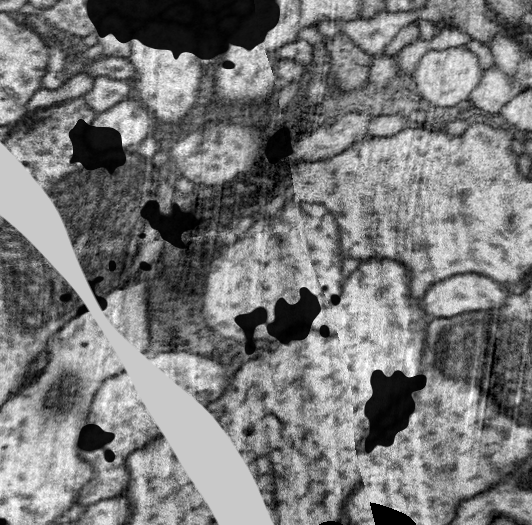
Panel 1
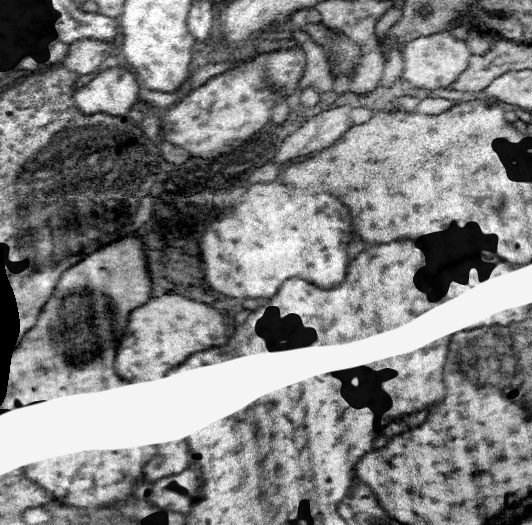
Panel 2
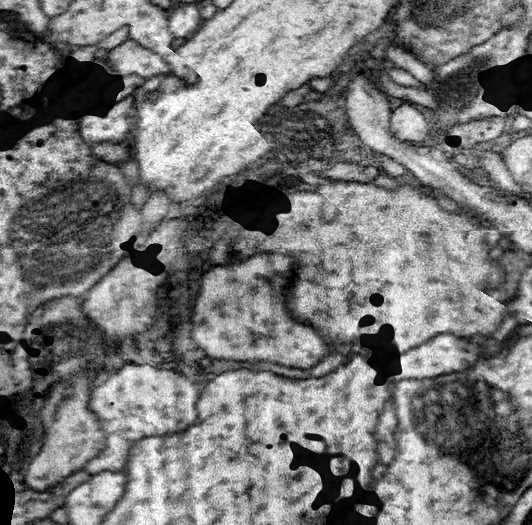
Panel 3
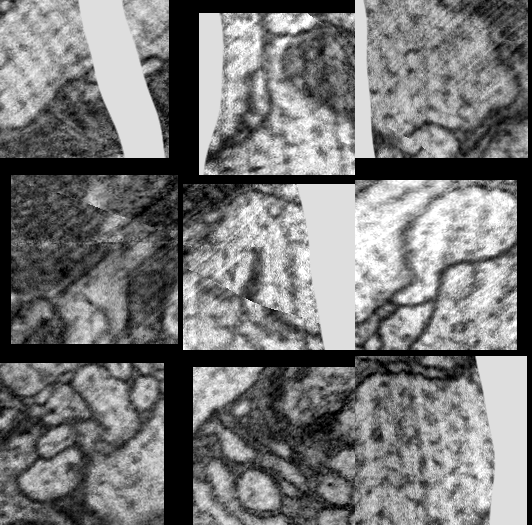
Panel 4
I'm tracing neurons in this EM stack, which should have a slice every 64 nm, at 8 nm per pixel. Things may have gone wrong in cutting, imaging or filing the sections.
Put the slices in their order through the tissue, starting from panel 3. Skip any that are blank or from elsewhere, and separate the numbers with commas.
3, 4, 1, 2

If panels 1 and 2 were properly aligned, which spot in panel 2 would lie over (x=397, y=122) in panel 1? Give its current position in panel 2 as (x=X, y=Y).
(x=394, y=107)

